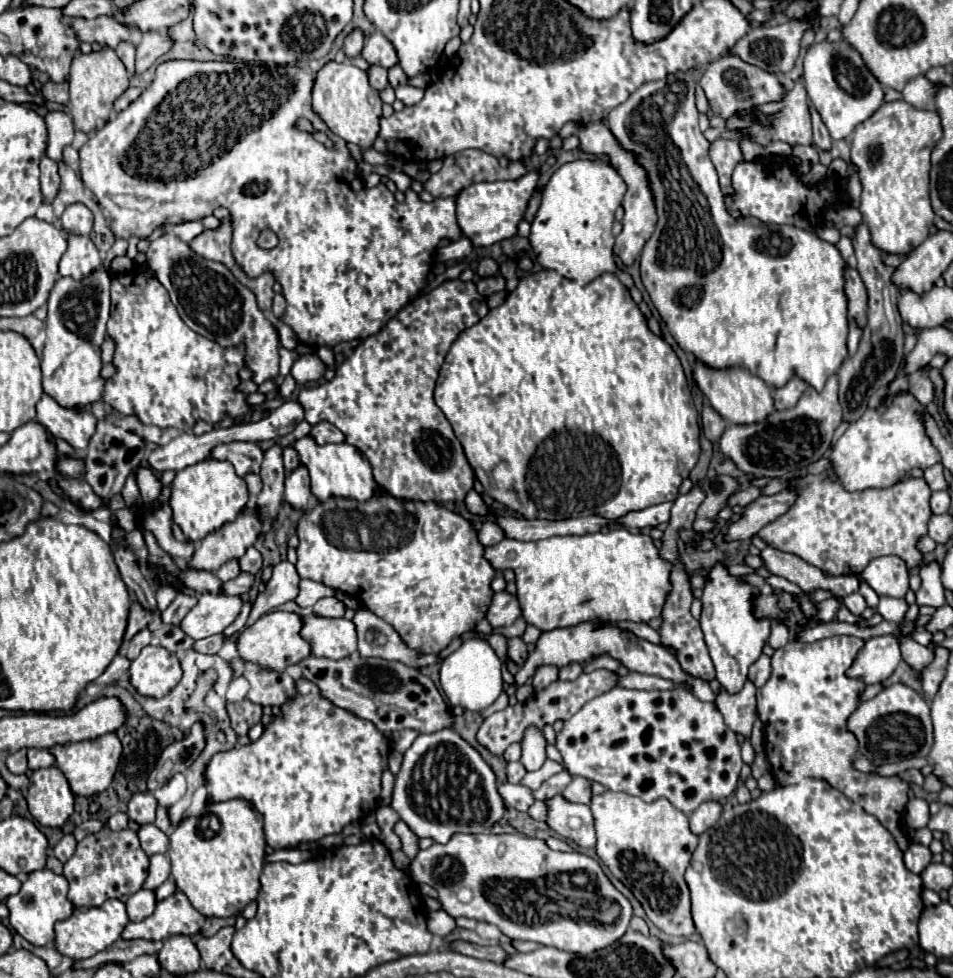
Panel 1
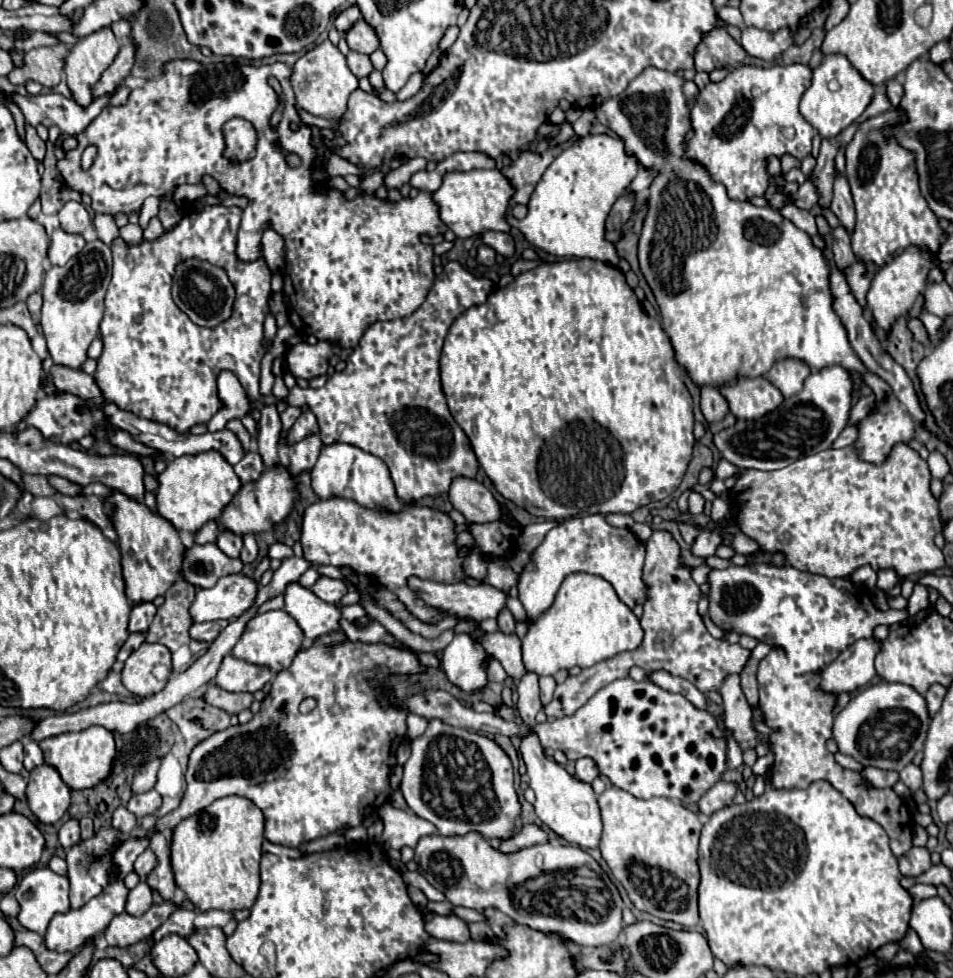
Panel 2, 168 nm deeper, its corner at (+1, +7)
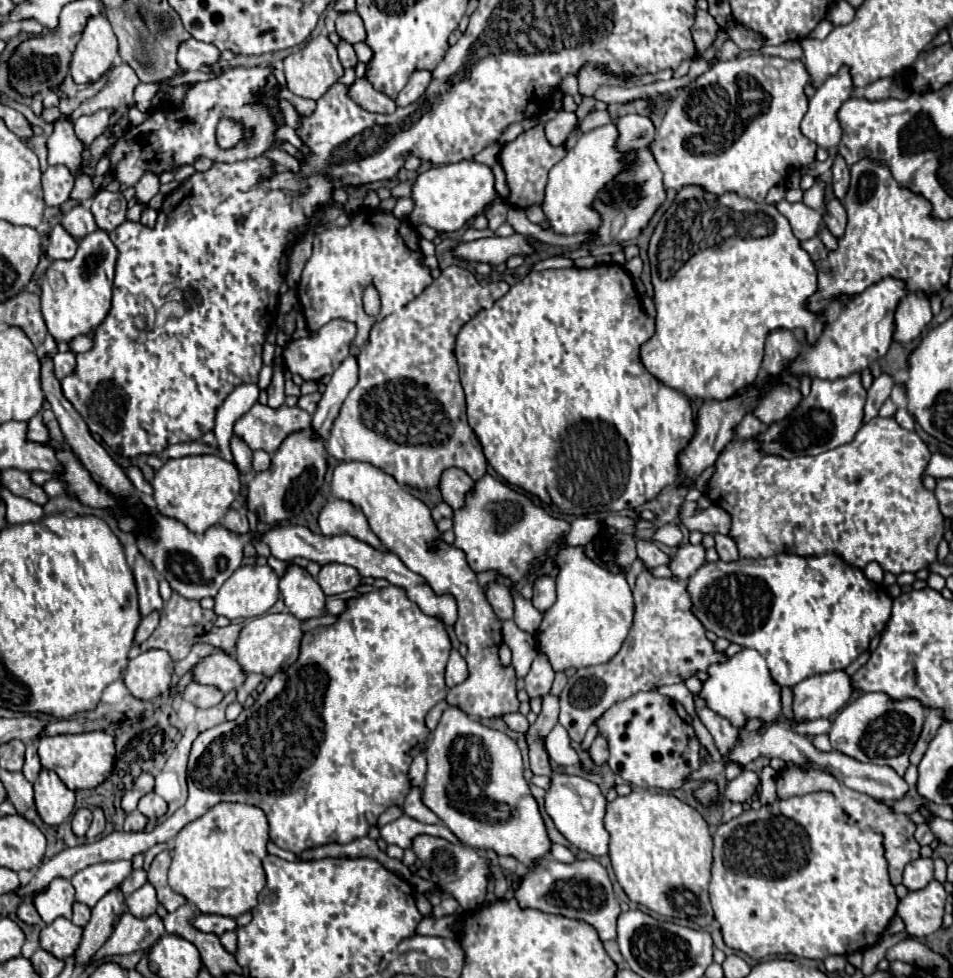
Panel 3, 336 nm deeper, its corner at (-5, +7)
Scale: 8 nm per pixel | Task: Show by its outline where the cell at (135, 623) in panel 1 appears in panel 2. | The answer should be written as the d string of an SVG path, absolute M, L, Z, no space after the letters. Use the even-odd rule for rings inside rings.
M117 491L109 503L113 505L113 527L119 537L127 599L131 603L151 603L177 579L181 579L181 563L187 547L181 543L177 529L161 515L151 513L143 503L137 503Z

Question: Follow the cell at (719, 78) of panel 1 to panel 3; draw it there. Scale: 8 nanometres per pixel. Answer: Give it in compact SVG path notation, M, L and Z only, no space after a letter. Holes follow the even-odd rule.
M697 9L695 23L691 27L691 35L693 35L693 43L695 43L697 53L703 53L705 49L709 49L713 45L717 29L719 29L719 25L715 23L715 19L707 11Z

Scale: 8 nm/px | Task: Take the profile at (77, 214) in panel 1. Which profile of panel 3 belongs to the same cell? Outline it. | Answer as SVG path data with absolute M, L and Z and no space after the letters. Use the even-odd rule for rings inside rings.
M77 205L69 213L65 213L63 219L61 219L61 225L75 239L83 239L85 235L89 235L89 233L93 233L97 229L97 223L93 219L93 213L85 205Z

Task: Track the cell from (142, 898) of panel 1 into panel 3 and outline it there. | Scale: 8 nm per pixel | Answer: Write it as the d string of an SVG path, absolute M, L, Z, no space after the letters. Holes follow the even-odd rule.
M145 883L141 889L133 891L127 897L127 907L129 913L135 917L149 917L155 913L157 909L157 897L155 897L155 889L151 883Z

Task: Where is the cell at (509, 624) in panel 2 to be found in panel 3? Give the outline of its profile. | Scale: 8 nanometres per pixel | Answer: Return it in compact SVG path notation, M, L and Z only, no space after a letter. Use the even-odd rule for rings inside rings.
M497 581L485 585L485 597L501 621L513 619L513 597L507 585Z

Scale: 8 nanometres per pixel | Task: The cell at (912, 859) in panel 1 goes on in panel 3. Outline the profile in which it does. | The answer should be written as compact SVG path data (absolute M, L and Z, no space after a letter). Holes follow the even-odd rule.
M915 859L903 871L903 885L909 891L923 889L933 879L933 861L931 859Z

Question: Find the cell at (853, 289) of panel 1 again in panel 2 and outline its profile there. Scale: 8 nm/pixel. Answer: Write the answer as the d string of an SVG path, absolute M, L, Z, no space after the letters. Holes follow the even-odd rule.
M845 227L833 229L833 261L839 271L845 271L855 263L855 255L851 249L851 235L845 231Z

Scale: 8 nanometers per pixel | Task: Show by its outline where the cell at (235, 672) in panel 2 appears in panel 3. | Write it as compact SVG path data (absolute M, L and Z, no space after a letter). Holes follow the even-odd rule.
M215 649L211 655L203 657L191 669L191 677L201 685L213 685L221 689L223 693L237 689L245 681L245 673L239 663L221 649Z

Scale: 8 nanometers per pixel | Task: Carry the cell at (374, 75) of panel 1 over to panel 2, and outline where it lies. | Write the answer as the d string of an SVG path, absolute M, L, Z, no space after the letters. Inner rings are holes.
M349 51L347 55L347 65L349 69L357 75L357 77L369 77L373 71L373 63L369 59L369 55L361 55L357 51Z

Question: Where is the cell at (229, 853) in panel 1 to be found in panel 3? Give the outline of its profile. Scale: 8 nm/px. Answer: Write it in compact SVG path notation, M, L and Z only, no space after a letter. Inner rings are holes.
M217 803L175 837L169 887L201 913L239 917L257 905L257 895L265 887L261 861L267 856L267 841L267 817L259 807Z

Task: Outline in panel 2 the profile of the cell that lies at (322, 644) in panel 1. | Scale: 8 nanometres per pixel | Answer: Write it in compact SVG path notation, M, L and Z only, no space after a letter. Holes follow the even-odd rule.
M291 583L285 591L285 611L297 621L303 629L305 637L315 641L323 635L331 635L341 631L341 611L337 605L329 605L313 591L301 587L299 583Z

